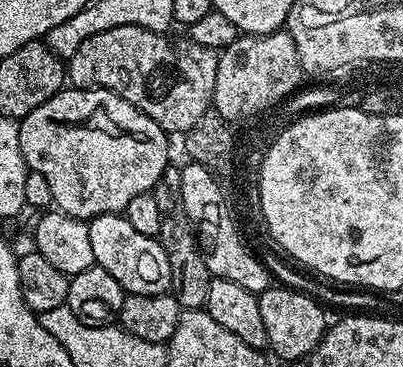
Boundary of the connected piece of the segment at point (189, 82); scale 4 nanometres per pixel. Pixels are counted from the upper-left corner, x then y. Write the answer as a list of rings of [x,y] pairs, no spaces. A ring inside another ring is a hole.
[[[117,26],[113,30],[101,30],[101,34],[85,38],[85,42],[77,46],[77,54],[66,61],[66,79],[73,88],[107,88],[125,102],[140,108],[149,118],[153,118],[153,122],[161,125],[164,132],[185,134],[190,128],[197,126],[197,122],[201,122],[201,118],[208,115],[212,107],[219,58],[214,48],[202,48],[192,44],[187,38],[174,44],[169,37],[170,35],[150,32],[137,26]]]

